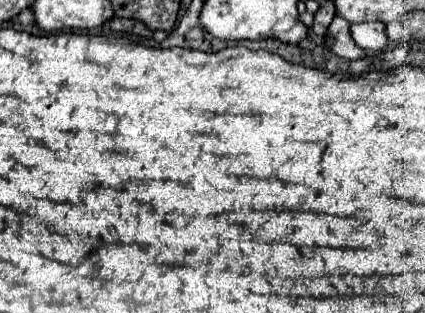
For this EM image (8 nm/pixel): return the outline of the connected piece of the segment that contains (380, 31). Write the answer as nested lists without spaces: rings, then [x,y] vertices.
[[[362,22],[362,24],[352,24],[350,34],[354,42],[368,50],[368,52],[382,52],[384,46],[388,44],[386,36],[386,24],[384,22]]]

